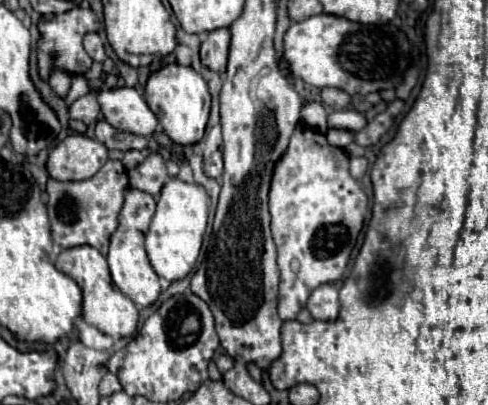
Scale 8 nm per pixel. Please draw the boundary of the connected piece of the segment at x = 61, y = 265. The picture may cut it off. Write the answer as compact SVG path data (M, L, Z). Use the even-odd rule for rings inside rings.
M93 246L67 248L57 256L55 266L79 284L79 288L83 292L83 314L81 316L87 324L99 328L103 334L109 334L113 338L127 338L137 332L139 312L137 312L133 300L127 298L125 294L121 294L119 288L113 284L107 260L99 250L95 250Z

